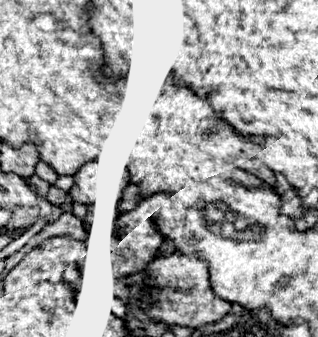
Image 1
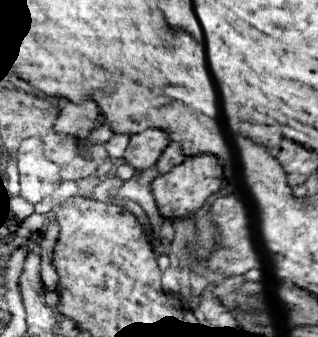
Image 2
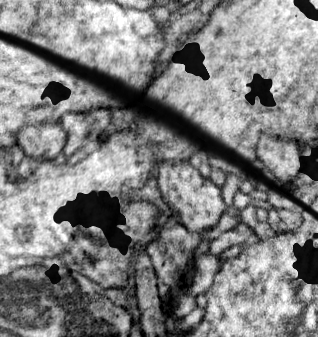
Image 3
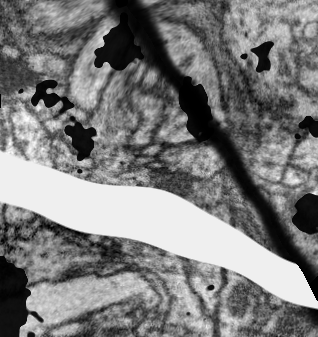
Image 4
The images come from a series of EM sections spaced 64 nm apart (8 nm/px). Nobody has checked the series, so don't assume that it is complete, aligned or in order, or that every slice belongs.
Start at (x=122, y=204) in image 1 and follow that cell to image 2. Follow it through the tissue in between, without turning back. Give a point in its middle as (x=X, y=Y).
(x=172, y=156)

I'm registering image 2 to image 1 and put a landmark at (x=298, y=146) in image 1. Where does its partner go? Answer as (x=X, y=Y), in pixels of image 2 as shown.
(x=308, y=114)

